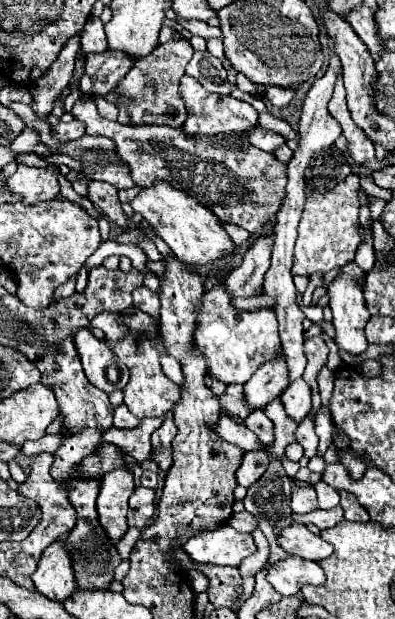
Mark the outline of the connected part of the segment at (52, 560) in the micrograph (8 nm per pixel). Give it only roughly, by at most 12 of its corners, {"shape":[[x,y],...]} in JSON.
{"shape":[[63,540],[53,542],[31,576],[37,592],[63,602],[75,572]]}

